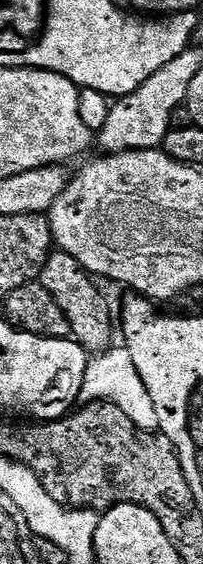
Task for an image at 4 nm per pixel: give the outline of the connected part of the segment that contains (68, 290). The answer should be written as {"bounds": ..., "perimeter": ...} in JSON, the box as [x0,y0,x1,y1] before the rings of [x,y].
{"bounds":[40,250,116,354],"perimeter":[[[61,250],[51,251],[50,257],[44,262],[40,282],[44,286],[44,290],[48,290],[48,294],[52,294],[52,298],[56,298],[56,306],[60,306],[60,310],[64,310],[64,314],[70,323],[70,331],[73,339],[77,340],[87,353],[101,354],[115,343],[114,328],[116,332],[116,320],[110,317],[110,304],[102,297],[102,292],[97,288],[95,277],[91,276],[86,269],[80,266],[80,262],[76,262],[76,258],[72,258],[72,254]]]}

